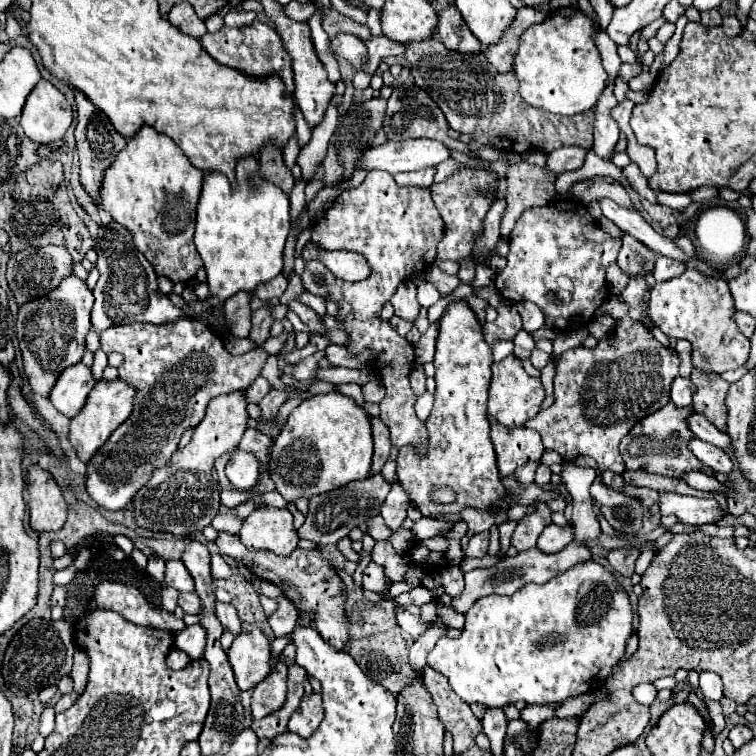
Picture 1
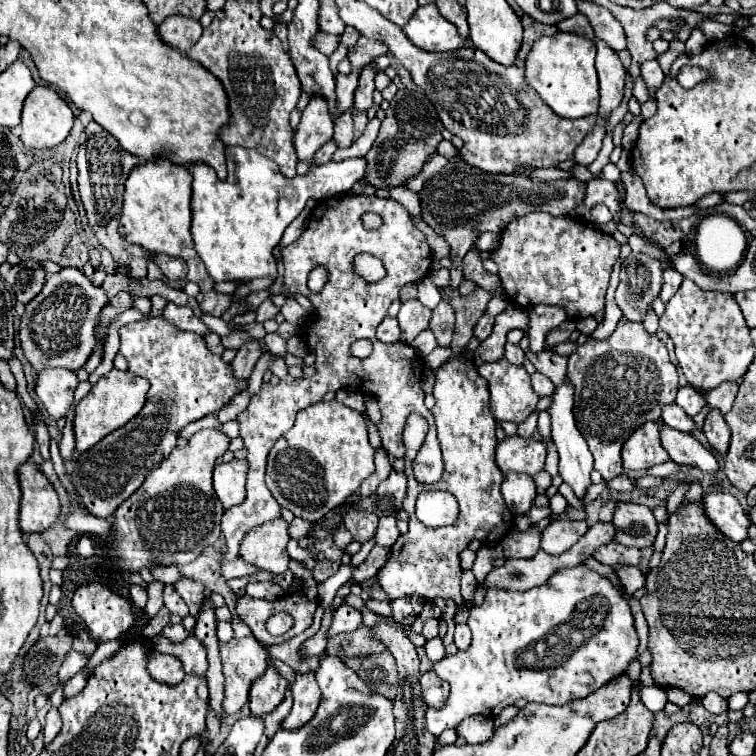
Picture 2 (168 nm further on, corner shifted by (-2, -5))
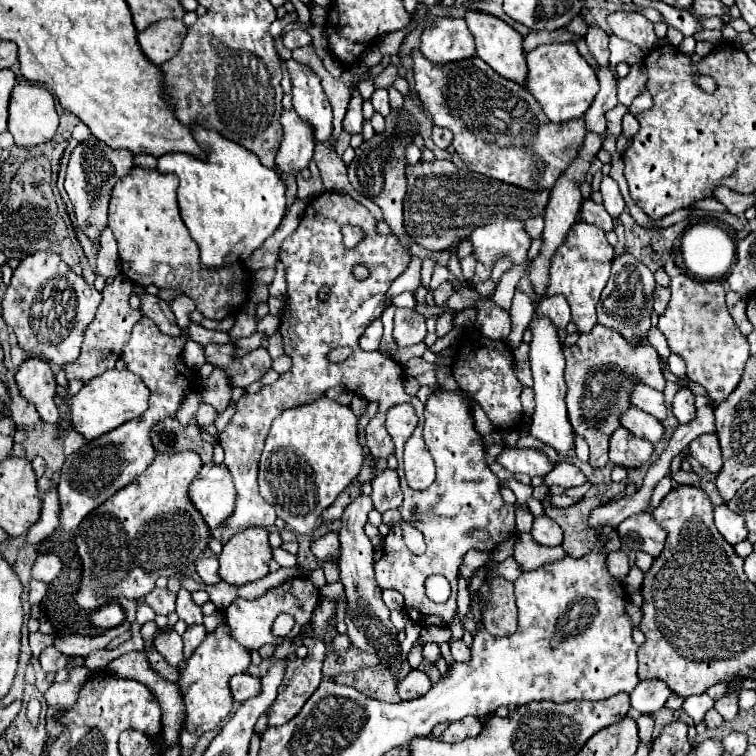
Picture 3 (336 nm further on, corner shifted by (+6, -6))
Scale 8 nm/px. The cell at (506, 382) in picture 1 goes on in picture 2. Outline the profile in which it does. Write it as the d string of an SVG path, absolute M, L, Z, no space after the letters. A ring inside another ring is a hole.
M506 359L478 367L478 373L488 381L490 411L498 421L524 423L536 411L538 395L530 385L530 375L524 367L516 367Z

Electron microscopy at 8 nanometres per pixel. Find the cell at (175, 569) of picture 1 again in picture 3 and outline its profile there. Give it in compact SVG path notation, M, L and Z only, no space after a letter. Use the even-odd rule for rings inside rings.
M180 590L180 592L178 592L176 614L178 614L180 620L184 620L188 626L192 626L192 624L202 624L202 620L204 620L204 614L202 614L200 606L192 602L188 590Z

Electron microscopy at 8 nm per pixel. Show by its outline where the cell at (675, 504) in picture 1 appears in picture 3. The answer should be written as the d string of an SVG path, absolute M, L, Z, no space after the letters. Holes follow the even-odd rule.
M720 504L720 506L714 508L714 520L716 520L718 532L732 546L738 544L738 542L742 542L742 540L746 540L748 528L744 526L744 520L738 514L734 514L726 504Z

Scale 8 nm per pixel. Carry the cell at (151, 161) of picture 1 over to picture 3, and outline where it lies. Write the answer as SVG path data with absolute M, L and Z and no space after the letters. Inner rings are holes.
M132 168L124 180L114 186L108 226L118 242L122 274L140 286L152 284L160 290L182 292L192 298L204 318L224 320L234 316L248 302L252 274L244 262L234 262L220 270L208 270L200 262L200 250L178 212L176 188L178 178L174 174L158 174L156 170L144 168Z

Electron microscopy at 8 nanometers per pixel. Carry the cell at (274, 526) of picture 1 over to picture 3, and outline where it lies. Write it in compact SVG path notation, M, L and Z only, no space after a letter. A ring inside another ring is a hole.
M246 528L234 534L218 556L220 580L240 586L264 578L268 574L268 562L272 560L272 548L268 544L266 528Z

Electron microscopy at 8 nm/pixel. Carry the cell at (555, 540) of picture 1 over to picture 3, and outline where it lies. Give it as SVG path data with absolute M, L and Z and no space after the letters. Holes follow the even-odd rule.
M548 516L534 518L530 534L542 546L560 546L562 544L562 530L560 530L560 526L554 520L550 520Z

